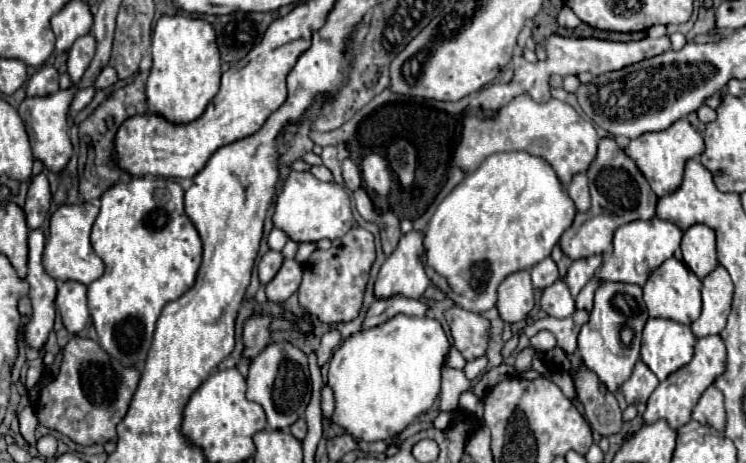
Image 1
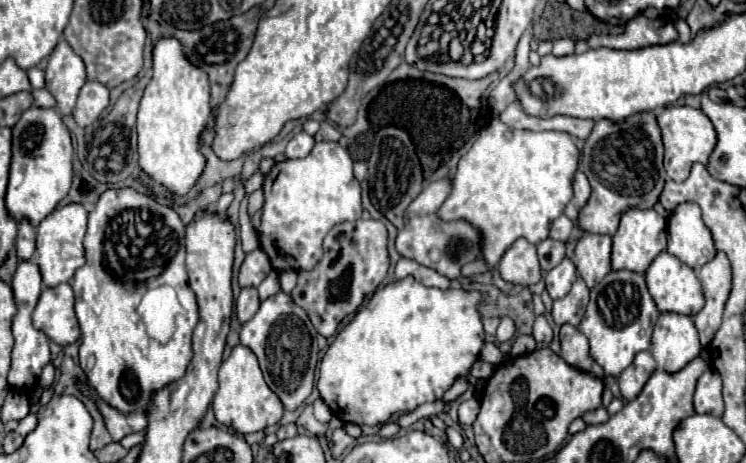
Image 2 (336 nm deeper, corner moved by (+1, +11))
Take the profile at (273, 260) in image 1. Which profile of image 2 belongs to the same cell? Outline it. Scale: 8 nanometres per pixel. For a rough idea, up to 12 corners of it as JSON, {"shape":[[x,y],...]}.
{"shape":[[258,248],[246,254],[238,282],[258,286],[272,272],[268,256]]}

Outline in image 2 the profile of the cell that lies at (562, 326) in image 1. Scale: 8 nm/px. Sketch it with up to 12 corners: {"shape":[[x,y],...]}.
{"shape":[[584,280],[554,300],[552,318],[558,326],[578,326],[589,302]]}

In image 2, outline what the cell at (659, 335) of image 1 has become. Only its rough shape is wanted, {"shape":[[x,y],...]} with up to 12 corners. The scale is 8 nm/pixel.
{"shape":[[658,316],[650,352],[678,372],[702,346],[690,316]]}

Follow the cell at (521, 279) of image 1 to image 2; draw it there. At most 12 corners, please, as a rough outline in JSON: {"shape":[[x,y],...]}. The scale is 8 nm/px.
{"shape":[[516,240],[500,258],[500,276],[536,284],[542,276],[536,246]]}

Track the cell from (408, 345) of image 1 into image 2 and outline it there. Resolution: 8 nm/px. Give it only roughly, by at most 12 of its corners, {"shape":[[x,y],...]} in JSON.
{"shape":[[376,290],[320,362],[344,422],[434,402],[478,360],[482,292]]}

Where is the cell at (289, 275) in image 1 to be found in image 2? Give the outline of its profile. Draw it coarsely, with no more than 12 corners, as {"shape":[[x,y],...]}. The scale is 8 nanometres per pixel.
{"shape":[[242,288],[236,318],[246,324],[260,308],[256,288]]}

